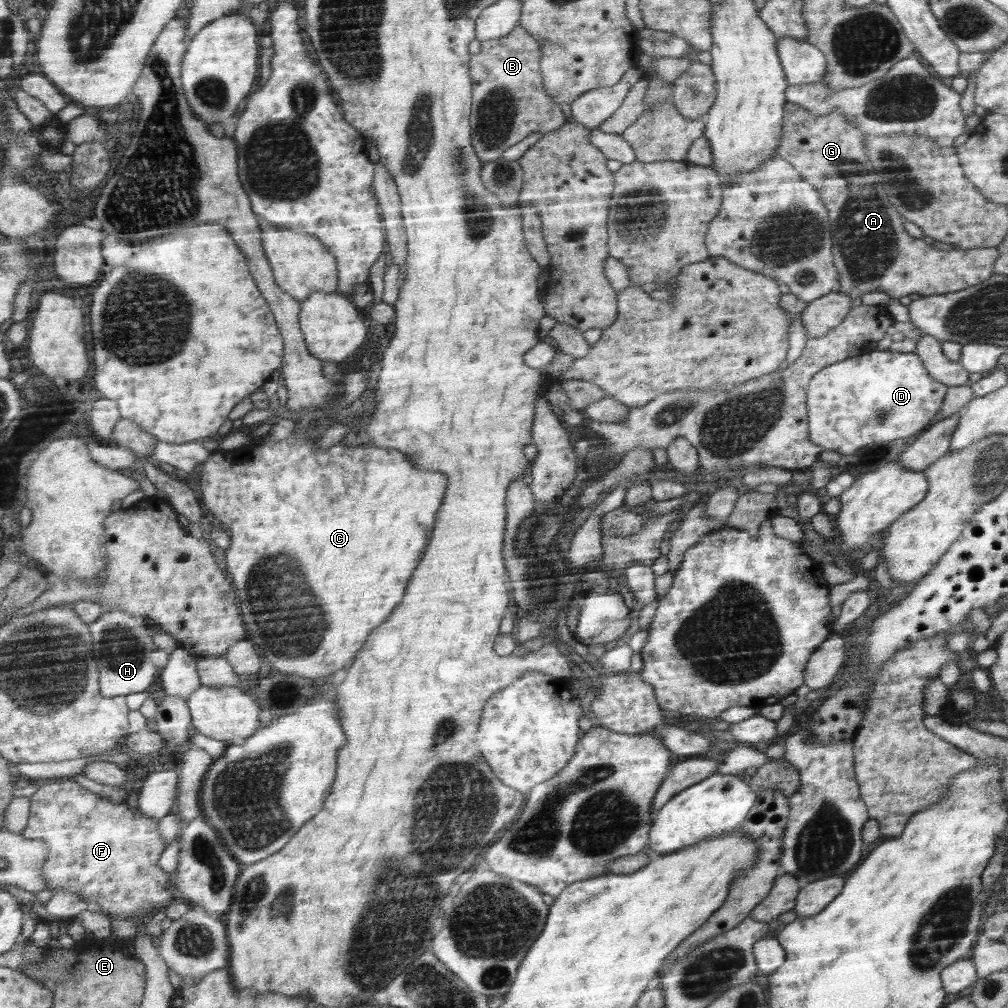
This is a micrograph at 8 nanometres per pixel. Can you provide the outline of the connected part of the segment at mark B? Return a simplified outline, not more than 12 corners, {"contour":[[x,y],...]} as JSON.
{"contour":[[522,25],[471,54],[484,164],[568,122]]}

